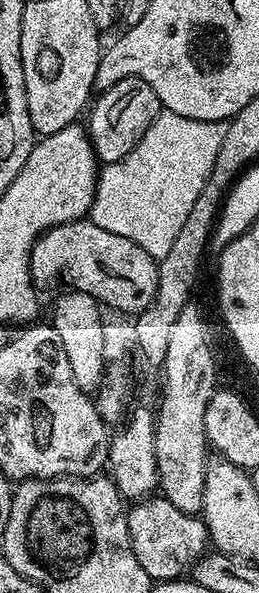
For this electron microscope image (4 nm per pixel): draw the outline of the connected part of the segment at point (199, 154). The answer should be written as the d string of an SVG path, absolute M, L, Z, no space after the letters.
M161 111L155 118L155 122L151 122L151 126L147 126L147 134L143 134L143 138L139 138L135 150L131 150L131 154L127 154L127 158L123 158L114 164L106 164L98 171L97 193L93 199L91 218L99 226L103 226L103 230L111 230L111 234L120 234L123 238L131 238L131 242L143 246L143 250L147 250L147 254L151 254L154 260L160 262L167 254L167 250L171 250L171 242L175 242L175 238L179 238L179 230L183 230L183 222L187 222L187 214L191 214L191 210L195 206L195 198L199 198L199 194L203 190L203 186L207 182L207 178L215 166L215 158L219 154L219 146L223 146L224 137L224 123L215 120L183 118L174 112Z

